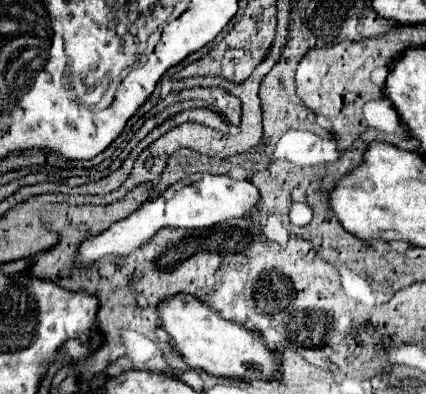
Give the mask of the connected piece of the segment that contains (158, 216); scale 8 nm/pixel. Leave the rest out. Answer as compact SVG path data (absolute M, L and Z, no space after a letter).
M194 174L194 176L190 176L190 180L186 180L184 188L178 188L178 186L180 186L180 182L176 182L168 190L164 190L164 194L160 194L158 198L142 204L142 208L138 208L132 216L118 220L106 232L92 236L86 244L82 244L80 252L78 252L80 268L100 260L100 256L106 256L106 254L120 254L120 256L130 254L136 248L140 248L144 242L148 242L164 226L206 228L206 226L220 224L224 220L244 218L260 202L260 192L252 182L236 180L236 178L230 178L228 174L222 174L222 176Z

